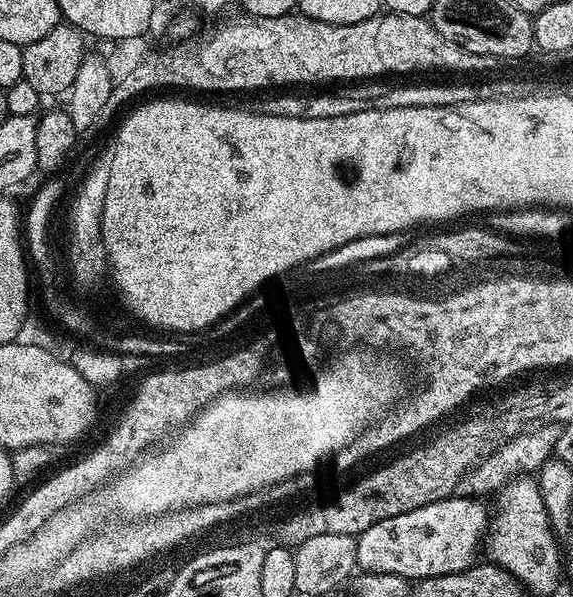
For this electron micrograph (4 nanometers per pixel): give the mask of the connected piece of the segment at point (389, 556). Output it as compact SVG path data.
M448 497L433 501L429 505L421 505L417 509L409 509L409 513L397 513L397 517L385 517L385 521L377 521L377 525L369 525L369 529L365 529L355 540L358 570L368 575L389 573L405 577L408 581L465 570L476 562L475 554L478 551L480 554L489 526L489 507L483 503L486 502L478 498Z

